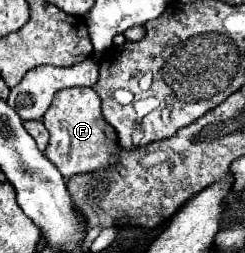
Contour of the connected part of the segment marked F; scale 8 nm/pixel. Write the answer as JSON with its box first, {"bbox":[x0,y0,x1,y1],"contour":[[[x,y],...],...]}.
{"bbox":[43,88,119,178],"contour":[[[65,88],[59,90],[43,116],[43,124],[49,130],[49,146],[45,156],[57,164],[63,178],[73,178],[77,174],[91,174],[97,170],[107,170],[119,164],[119,142],[113,126],[105,122],[101,114],[101,98],[93,88]]]}

